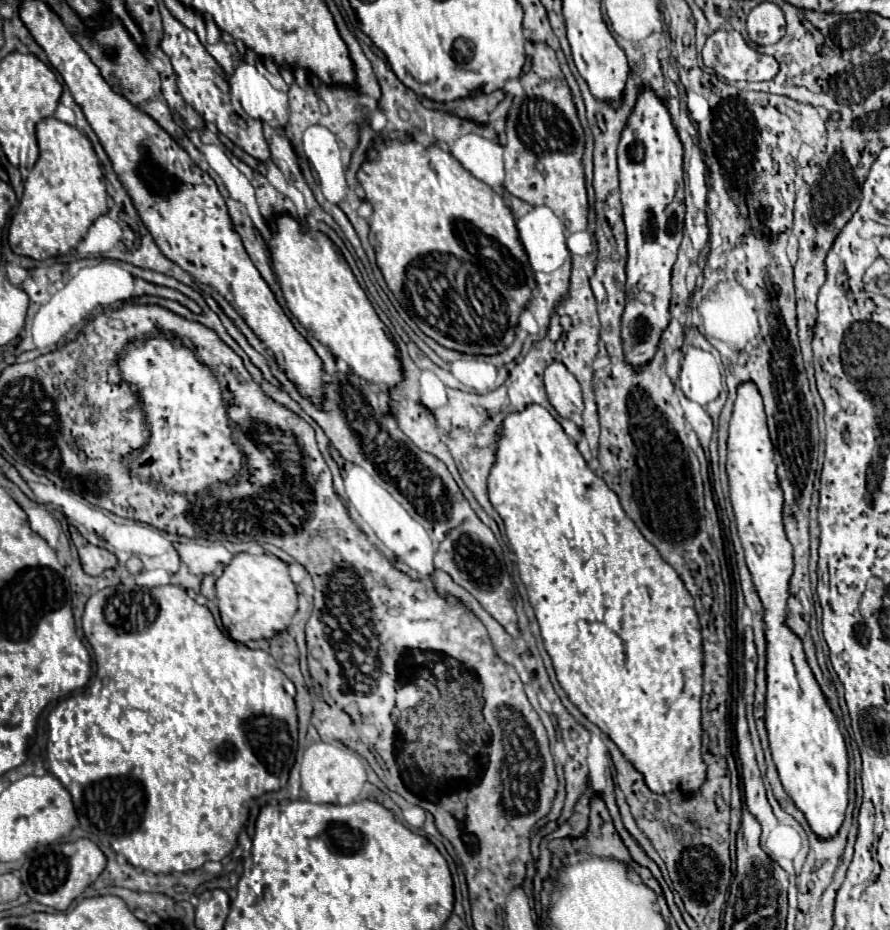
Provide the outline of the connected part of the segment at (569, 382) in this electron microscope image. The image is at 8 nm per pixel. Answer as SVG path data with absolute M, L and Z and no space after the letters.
M551 363L545 369L545 389L555 411L565 419L579 419L583 415L583 395L577 379L563 363Z

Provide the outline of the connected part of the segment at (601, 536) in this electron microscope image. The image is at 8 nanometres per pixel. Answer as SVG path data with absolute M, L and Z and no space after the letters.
M531 405L525 407L521 413L513 413L503 421L503 431L499 439L499 451L495 467L489 475L489 499L497 513L501 515L505 523L505 533L509 537L509 545L513 553L517 555L517 567L521 573L521 581L527 587L529 601L535 609L541 637L545 643L545 649L549 657L553 659L553 669L557 673L557 681L567 693L569 701L591 721L595 723L603 733L609 735L609 739L619 747L623 757L643 775L645 785L657 793L665 795L671 791L681 791L683 795L693 795L699 791L707 777L707 765L701 759L701 693L703 693L703 639L701 639L701 625L695 611L693 597L685 589L681 577L677 571L661 559L659 551L641 535L641 531L635 527L635 523L625 515L619 497L615 491L611 491L601 477L597 477L581 457L577 445L565 435L563 427L551 417L551 413L545 407Z

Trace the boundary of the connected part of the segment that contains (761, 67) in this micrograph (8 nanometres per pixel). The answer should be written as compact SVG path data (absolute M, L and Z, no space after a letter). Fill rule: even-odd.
M721 29L715 31L707 39L701 55L703 55L703 63L715 69L715 73L725 77L727 81L769 81L779 71L779 63L775 63L775 59L771 59L769 55L757 53L755 49L751 49L743 41L739 31L721 31Z

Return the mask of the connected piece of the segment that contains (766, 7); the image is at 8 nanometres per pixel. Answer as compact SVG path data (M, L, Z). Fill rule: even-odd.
M759 3L747 15L747 31L757 45L773 45L783 37L785 17L775 3Z

